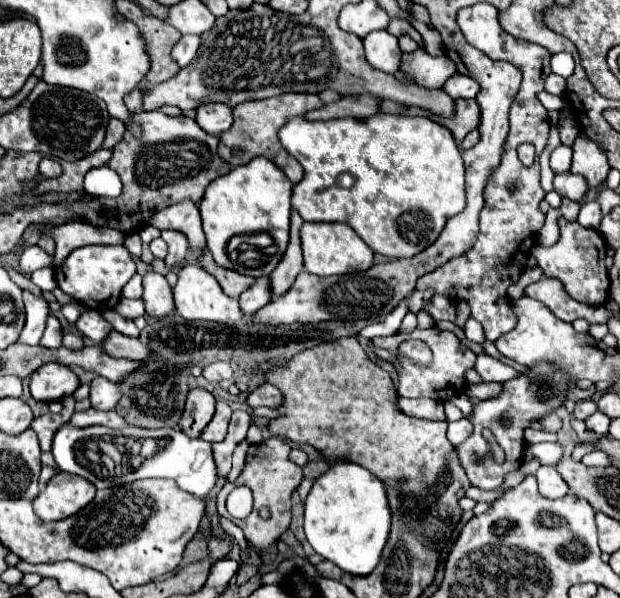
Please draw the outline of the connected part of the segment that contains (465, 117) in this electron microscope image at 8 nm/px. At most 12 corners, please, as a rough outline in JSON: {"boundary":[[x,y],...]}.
{"boundary":[[474,98],[456,100],[456,116],[446,120],[460,146],[480,126],[480,106]]}

